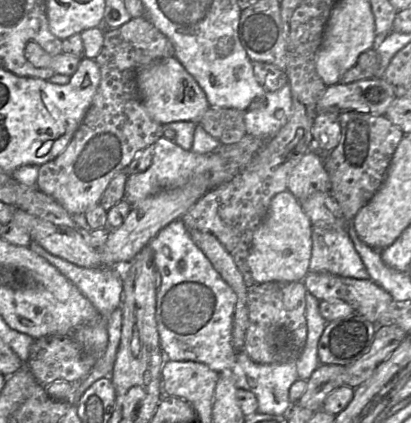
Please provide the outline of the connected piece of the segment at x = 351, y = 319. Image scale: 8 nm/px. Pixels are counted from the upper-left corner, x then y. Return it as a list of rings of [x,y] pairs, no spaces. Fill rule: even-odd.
[[[354,312],[328,322],[317,346],[320,363],[353,363],[369,350],[375,328],[375,324]]]

